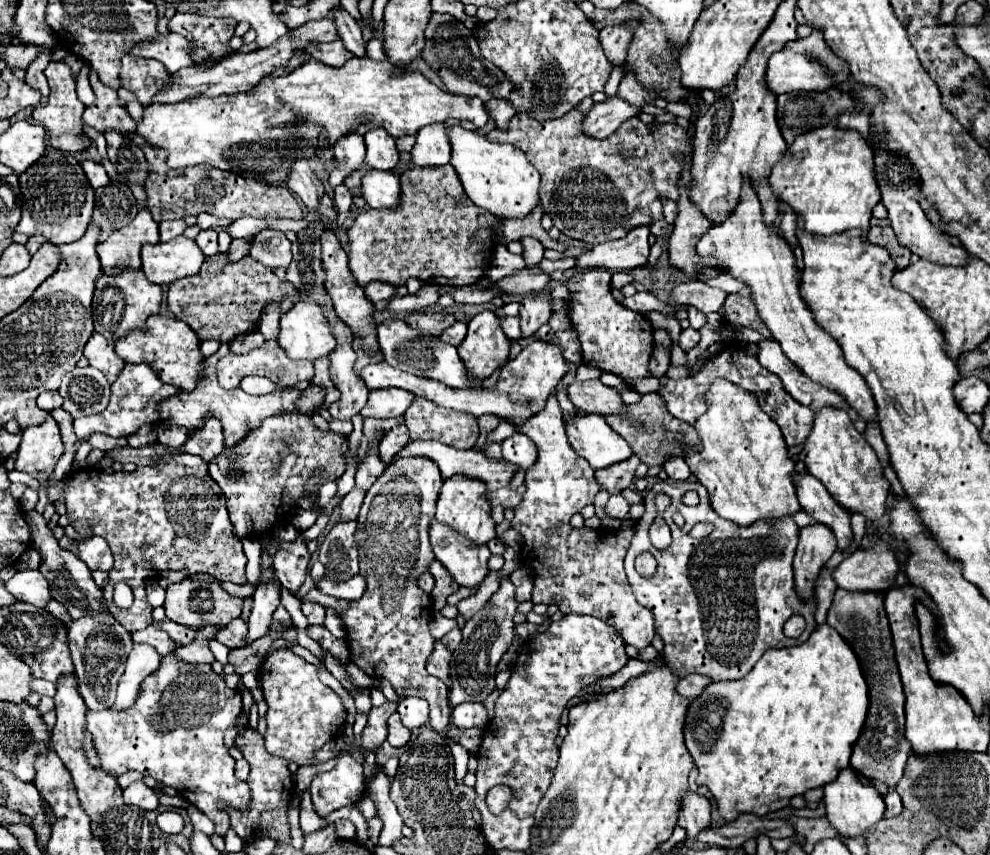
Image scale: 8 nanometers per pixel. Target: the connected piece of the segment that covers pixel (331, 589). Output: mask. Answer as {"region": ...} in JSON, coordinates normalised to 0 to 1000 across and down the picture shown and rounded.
{"region":[[[365,671],[357,674],[355,678],[346,681],[346,683],[338,683],[334,681],[332,676],[326,676],[320,688],[326,692],[326,695],[332,695],[332,697],[338,697],[338,699],[346,699],[346,702],[363,702],[363,697],[367,697],[369,688],[371,688],[371,681]]]}

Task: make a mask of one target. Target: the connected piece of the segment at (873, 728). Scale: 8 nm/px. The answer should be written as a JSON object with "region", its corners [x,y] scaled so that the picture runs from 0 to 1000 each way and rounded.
{"region":[[[845,688],[841,697],[841,706],[835,716],[835,730],[843,735],[852,749],[862,758],[870,779],[878,779],[876,802],[878,802],[878,833],[868,865],[864,868],[860,882],[860,896],[878,910],[880,915],[892,912],[898,924],[904,924],[904,917],[912,908],[914,891],[920,882],[920,870],[914,865],[914,814],[910,805],[908,781],[904,774],[902,746],[898,737],[898,725],[892,711],[890,692],[856,692]]]}

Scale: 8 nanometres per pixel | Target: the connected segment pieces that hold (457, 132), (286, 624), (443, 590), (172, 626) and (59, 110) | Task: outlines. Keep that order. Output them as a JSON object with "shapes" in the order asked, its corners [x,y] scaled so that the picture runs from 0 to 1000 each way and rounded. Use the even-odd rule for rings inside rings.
{"shapes":[[[[452,150],[452,159],[456,164],[456,194],[462,199],[470,227],[478,234],[478,239],[492,243],[502,255],[530,255],[544,239],[544,201],[524,173],[518,168],[494,166],[492,159],[468,150]]],[[[282,709],[280,713],[278,713],[278,718],[276,718],[276,725],[274,725],[274,732],[272,732],[276,739],[282,739],[282,742],[286,742],[286,739],[290,739],[292,735],[296,735],[296,725],[294,725],[294,720],[292,720],[292,716],[288,713],[288,709]]],[[[437,655],[437,657],[435,657],[433,669],[435,669],[437,676],[439,676],[439,688],[437,688],[437,692],[435,692],[435,702],[437,702],[437,704],[445,706],[445,704],[449,704],[449,699],[452,699],[454,695],[462,692],[464,683],[460,683],[460,678],[456,676],[456,671],[452,669],[452,664],[449,664],[447,660],[443,660],[443,655]]],[[[165,723],[163,727],[159,727],[161,732],[165,732],[167,735],[167,739],[173,744],[173,749],[177,749],[179,753],[183,753],[183,756],[187,756],[187,753],[191,753],[193,749],[195,749],[195,737],[193,735],[189,735],[189,732],[183,732],[183,730],[177,730],[177,727],[173,727],[173,725],[169,725],[169,723]]],[[[52,73],[45,82],[45,89],[49,94],[52,110],[49,110],[49,117],[47,117],[45,124],[33,129],[33,140],[39,143],[41,147],[45,147],[49,166],[52,166],[54,173],[64,175],[64,178],[84,178],[84,175],[88,175],[92,171],[92,164],[84,154],[86,143],[82,138],[86,122],[76,110],[76,91],[74,91],[72,80],[66,73]]]]}

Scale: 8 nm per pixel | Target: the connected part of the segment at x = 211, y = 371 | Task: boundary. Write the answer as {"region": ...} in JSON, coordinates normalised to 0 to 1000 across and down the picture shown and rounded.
{"region":[[[211,428],[211,430],[207,430],[205,444],[199,449],[199,454],[195,458],[181,458],[179,463],[165,468],[161,473],[161,477],[163,477],[163,491],[165,494],[185,498],[189,503],[199,501],[201,491],[207,489],[209,484],[225,491],[227,524],[235,524],[237,519],[241,519],[241,515],[245,515],[245,510],[249,505],[262,501],[266,489],[272,489],[272,487],[282,484],[282,482],[298,482],[298,468],[302,463],[304,463],[304,458],[300,454],[278,456],[278,458],[268,461],[268,463],[254,463],[245,456],[225,456],[217,444],[217,428]]]}

